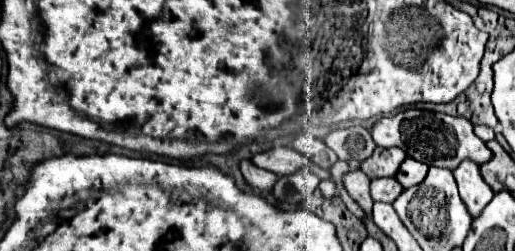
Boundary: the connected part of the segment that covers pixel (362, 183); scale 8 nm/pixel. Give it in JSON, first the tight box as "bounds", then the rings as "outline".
{"bounds":[343,172,373,220],"outline":[[[347,172],[343,176],[343,184],[349,192],[349,196],[363,208],[365,216],[371,220],[371,206],[373,206],[373,200],[369,196],[369,178],[363,174],[363,172]]]}

